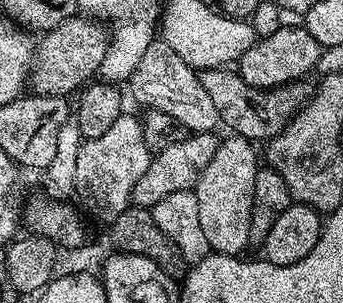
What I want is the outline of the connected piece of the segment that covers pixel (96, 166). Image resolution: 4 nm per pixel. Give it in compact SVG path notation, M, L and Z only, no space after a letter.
M123 114L115 118L107 134L99 134L99 138L82 143L73 179L76 195L81 195L86 206L94 208L101 216L118 216L124 208L130 207L135 182L139 182L143 170L147 170L150 159L147 142L143 142L140 119L136 115Z

